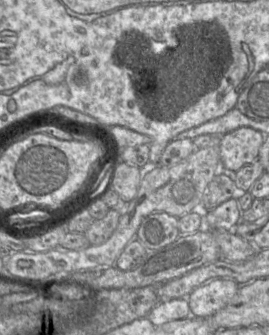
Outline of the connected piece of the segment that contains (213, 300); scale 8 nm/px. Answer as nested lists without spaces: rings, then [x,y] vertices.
[[[214,279],[196,289],[187,298],[192,316],[211,318],[237,294],[240,285],[230,279]]]

